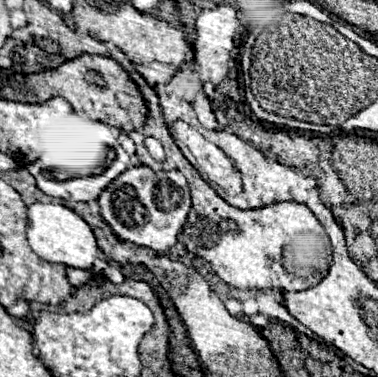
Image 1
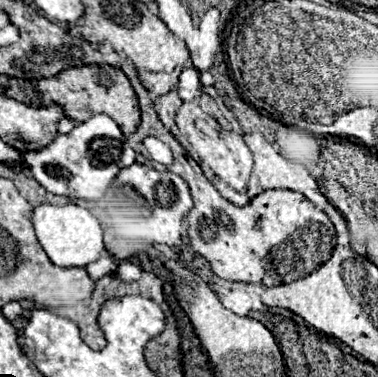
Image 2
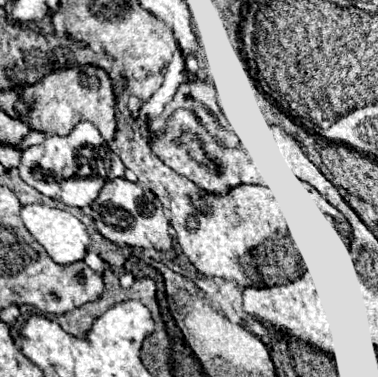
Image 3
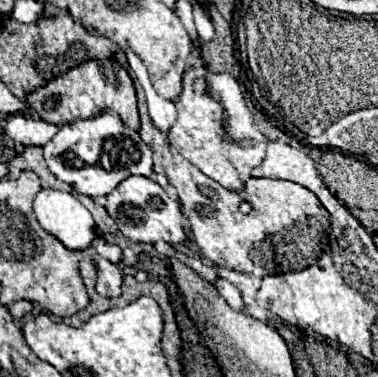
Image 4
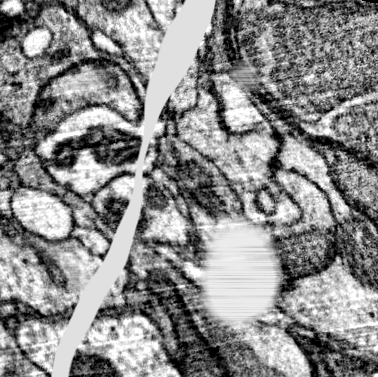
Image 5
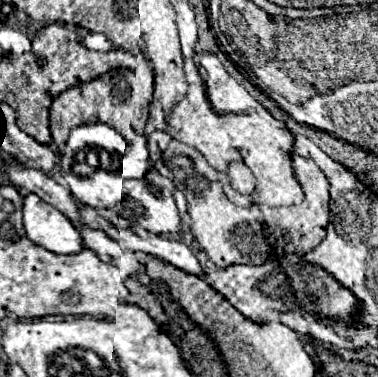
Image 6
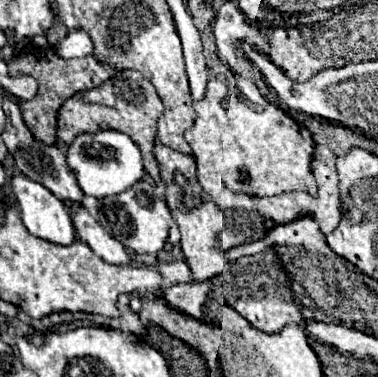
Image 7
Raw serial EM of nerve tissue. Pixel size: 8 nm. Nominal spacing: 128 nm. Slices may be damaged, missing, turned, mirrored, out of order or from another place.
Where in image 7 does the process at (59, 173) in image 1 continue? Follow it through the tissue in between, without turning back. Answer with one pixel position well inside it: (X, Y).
(106, 163)

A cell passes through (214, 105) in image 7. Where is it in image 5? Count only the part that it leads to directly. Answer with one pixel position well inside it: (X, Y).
(245, 161)

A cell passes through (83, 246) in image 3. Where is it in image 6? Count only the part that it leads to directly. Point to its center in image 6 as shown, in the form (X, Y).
(47, 226)

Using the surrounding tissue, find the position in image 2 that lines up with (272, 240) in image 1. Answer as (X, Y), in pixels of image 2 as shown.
(272, 241)

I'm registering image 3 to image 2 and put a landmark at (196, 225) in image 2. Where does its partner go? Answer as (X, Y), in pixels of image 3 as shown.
(180, 225)

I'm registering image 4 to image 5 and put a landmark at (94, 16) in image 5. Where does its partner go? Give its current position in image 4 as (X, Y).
(103, 17)

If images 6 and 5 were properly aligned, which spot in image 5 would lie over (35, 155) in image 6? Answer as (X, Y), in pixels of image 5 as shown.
(27, 143)

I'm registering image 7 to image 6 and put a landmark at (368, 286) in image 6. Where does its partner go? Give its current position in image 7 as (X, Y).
(369, 284)

